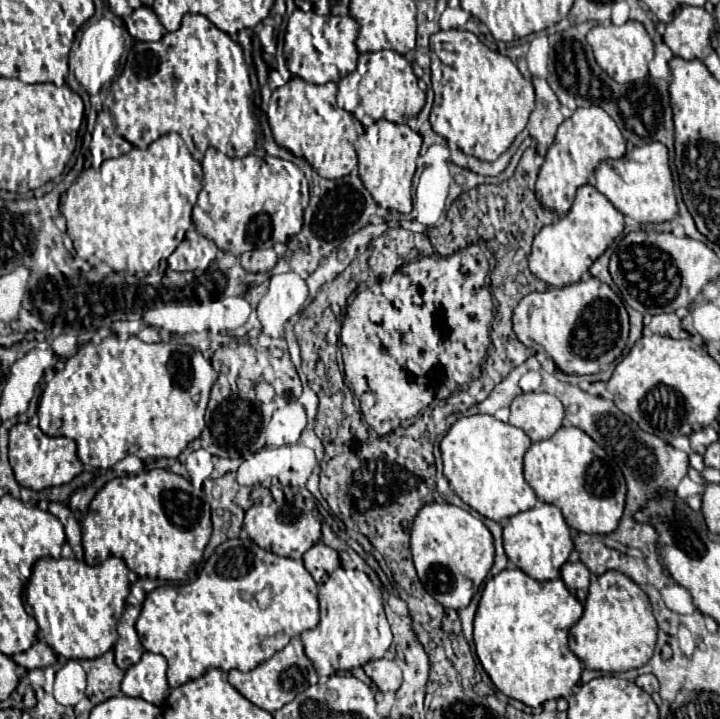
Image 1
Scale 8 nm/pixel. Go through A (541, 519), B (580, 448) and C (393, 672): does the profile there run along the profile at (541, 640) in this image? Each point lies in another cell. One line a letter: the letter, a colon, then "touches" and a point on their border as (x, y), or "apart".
A: touches (531, 576)
B: apart
C: apart

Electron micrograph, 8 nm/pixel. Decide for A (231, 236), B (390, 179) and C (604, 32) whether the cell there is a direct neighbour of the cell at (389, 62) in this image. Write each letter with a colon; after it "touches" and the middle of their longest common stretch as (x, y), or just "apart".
A: apart
B: touches (378, 120)
C: apart

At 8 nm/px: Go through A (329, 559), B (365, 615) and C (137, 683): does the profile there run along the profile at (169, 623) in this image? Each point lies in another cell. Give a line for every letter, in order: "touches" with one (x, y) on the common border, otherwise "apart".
A: touches (309, 573)
B: touches (318, 613)
C: touches (167, 664)

